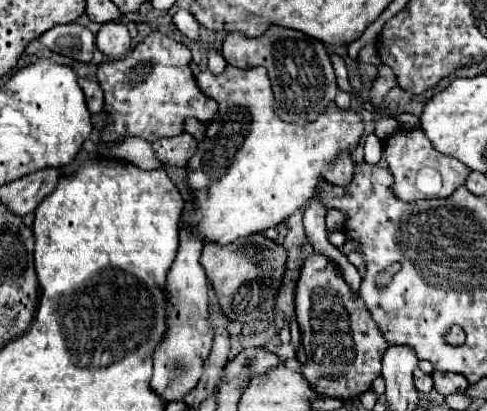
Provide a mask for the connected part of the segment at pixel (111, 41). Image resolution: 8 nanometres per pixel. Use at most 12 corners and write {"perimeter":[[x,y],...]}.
{"perimeter":[[104,23],[96,47],[106,57],[120,59],[130,51],[124,23]]}

